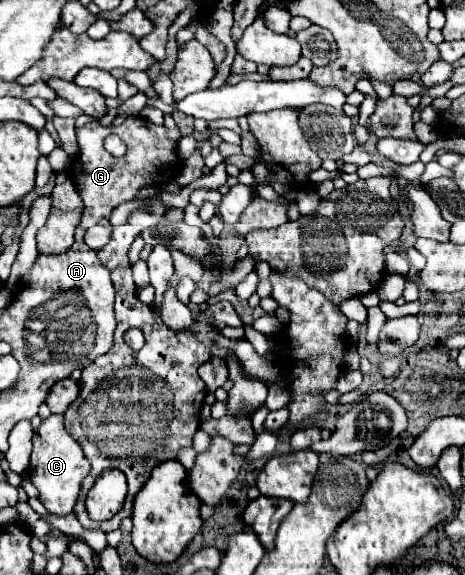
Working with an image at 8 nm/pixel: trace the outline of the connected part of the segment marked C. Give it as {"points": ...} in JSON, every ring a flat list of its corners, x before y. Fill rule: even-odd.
{"points":[[49,415,41,427,35,431,33,437,33,453,29,463,29,477,39,489,39,501,47,507,53,515,67,515,75,507,75,499,79,495,79,487,83,477,87,477,91,471,91,463,85,457,81,445,65,431,63,427,63,415]]}

